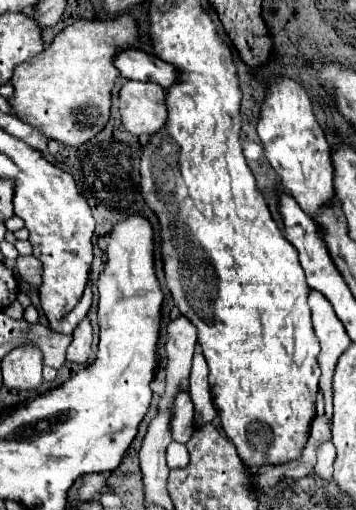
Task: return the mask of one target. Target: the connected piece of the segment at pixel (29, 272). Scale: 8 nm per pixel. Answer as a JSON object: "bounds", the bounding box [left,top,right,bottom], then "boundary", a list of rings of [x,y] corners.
{"bounds":[16,255,42,287],"boundary":[[[20,255],[16,259],[16,271],[26,283],[40,287],[40,283],[42,283],[42,263],[34,255],[28,255],[28,257]]]}

